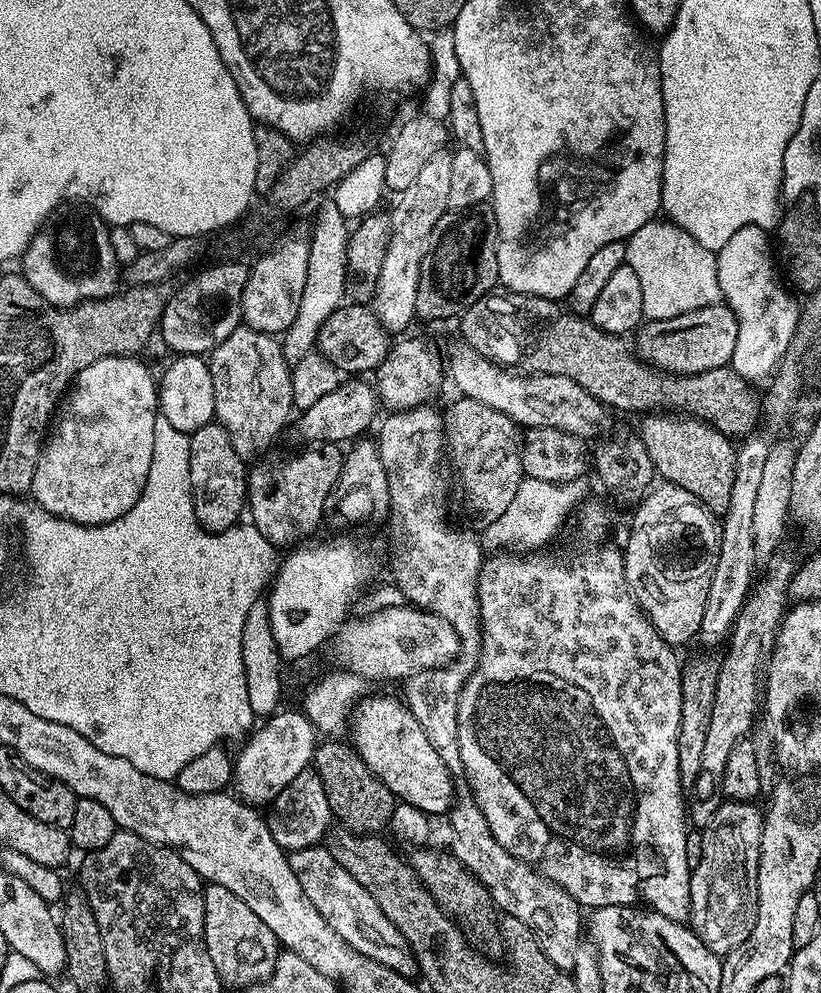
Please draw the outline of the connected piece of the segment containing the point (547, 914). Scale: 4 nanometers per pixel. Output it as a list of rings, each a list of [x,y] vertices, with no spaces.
[[[460,658],[443,668],[415,672],[402,684],[403,701],[414,714],[414,718],[418,718],[418,726],[422,726],[430,746],[434,746],[438,758],[442,758],[442,763],[452,776],[455,803],[450,809],[450,851],[479,878],[482,886],[486,886],[486,890],[492,895],[493,904],[503,915],[518,918],[518,922],[526,922],[526,926],[534,930],[546,958],[550,958],[554,966],[571,970],[582,939],[580,905],[574,898],[570,898],[570,894],[566,894],[562,886],[550,882],[550,878],[543,876],[533,865],[514,858],[510,850],[500,845],[498,838],[494,838],[482,810],[476,805],[472,787],[464,779],[462,754],[458,748],[458,698],[462,694],[464,683],[468,681],[469,671],[469,661],[467,664],[464,658]]]

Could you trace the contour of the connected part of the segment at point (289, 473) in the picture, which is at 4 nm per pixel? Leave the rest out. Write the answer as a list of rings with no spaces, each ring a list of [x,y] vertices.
[[[312,442],[304,446],[297,456],[290,457],[277,472],[272,464],[253,463],[247,473],[246,508],[250,513],[250,523],[256,527],[258,534],[262,534],[262,538],[266,538],[277,550],[307,541],[315,533],[312,531],[319,526],[320,520],[322,524],[325,519],[328,499],[336,489],[343,461],[344,452],[337,445]]]

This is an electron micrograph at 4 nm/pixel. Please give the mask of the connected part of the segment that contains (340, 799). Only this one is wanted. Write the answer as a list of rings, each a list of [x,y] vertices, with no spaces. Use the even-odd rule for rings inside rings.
[[[336,738],[317,743],[314,771],[325,787],[333,817],[341,825],[364,826],[360,824],[372,820],[371,831],[376,834],[383,833],[391,825],[392,815],[398,803],[396,796],[381,780],[376,779],[376,775],[366,766],[366,762],[362,762],[351,743],[341,742]]]

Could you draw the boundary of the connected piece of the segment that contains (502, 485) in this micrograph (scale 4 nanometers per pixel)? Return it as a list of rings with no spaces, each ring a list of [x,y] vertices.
[[[456,398],[443,413],[446,460],[456,471],[472,508],[488,520],[502,518],[518,486],[526,479],[522,464],[522,429],[506,414],[465,398]]]

